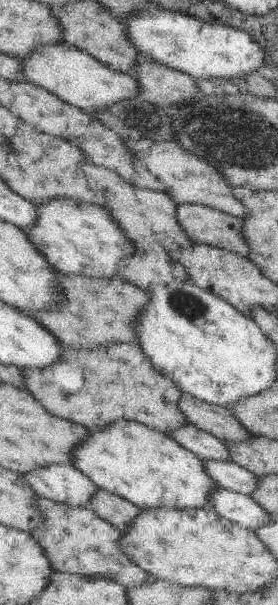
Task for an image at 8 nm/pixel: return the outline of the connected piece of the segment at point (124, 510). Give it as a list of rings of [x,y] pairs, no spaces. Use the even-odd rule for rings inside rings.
[[[105,489],[98,490],[92,496],[88,508],[93,509],[93,512],[108,521],[109,524],[115,525],[116,528],[121,530],[125,530],[125,527],[133,519],[137,519],[141,513],[141,509],[137,505]]]

